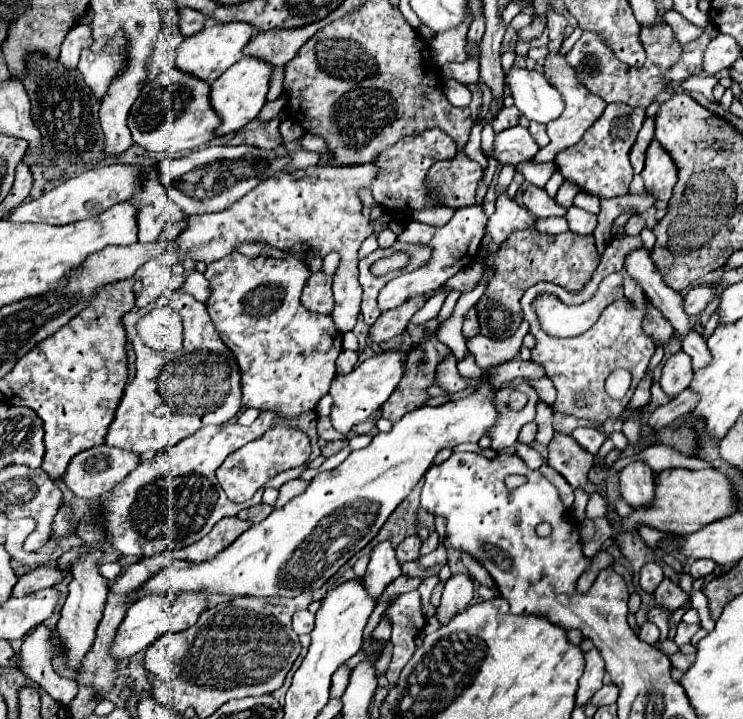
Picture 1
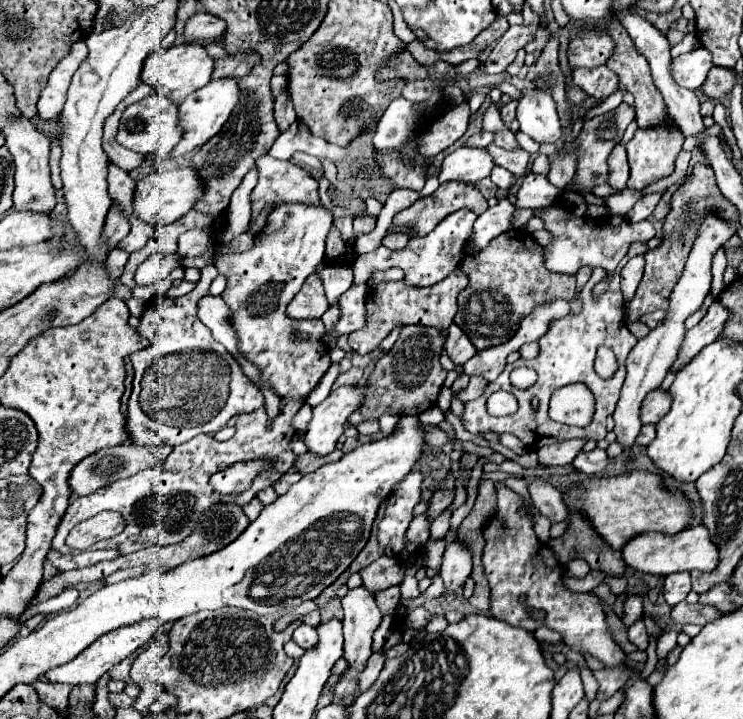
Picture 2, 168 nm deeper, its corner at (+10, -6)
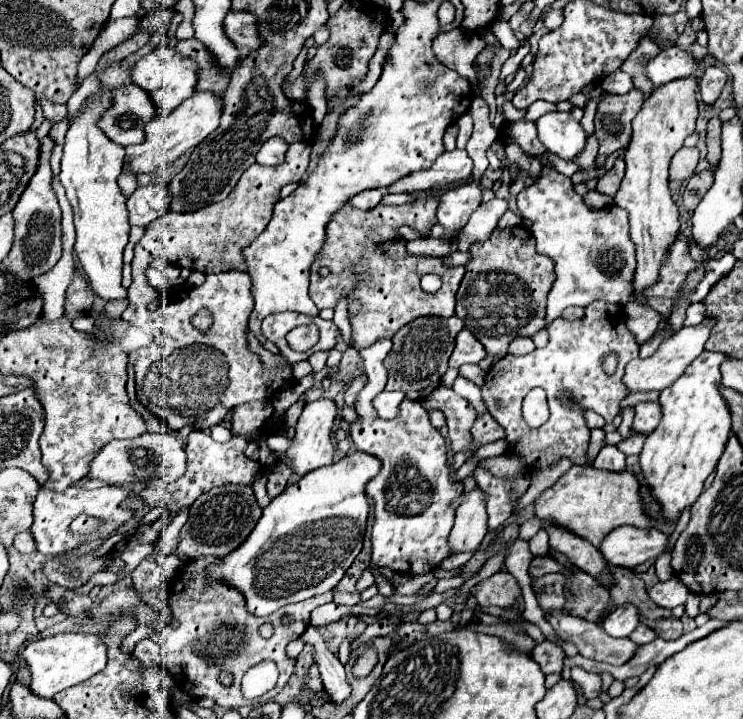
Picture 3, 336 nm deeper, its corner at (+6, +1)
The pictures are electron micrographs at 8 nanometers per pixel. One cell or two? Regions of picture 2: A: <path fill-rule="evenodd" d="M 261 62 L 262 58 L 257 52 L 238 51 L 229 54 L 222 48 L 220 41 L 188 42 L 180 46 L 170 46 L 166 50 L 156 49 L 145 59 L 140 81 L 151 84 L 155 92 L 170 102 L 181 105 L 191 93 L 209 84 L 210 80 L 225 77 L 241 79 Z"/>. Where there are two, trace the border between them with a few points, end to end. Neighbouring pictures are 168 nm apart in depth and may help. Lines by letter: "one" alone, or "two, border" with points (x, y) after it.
A: two, border (205, 43), (205, 49), (213, 59), (212, 78)

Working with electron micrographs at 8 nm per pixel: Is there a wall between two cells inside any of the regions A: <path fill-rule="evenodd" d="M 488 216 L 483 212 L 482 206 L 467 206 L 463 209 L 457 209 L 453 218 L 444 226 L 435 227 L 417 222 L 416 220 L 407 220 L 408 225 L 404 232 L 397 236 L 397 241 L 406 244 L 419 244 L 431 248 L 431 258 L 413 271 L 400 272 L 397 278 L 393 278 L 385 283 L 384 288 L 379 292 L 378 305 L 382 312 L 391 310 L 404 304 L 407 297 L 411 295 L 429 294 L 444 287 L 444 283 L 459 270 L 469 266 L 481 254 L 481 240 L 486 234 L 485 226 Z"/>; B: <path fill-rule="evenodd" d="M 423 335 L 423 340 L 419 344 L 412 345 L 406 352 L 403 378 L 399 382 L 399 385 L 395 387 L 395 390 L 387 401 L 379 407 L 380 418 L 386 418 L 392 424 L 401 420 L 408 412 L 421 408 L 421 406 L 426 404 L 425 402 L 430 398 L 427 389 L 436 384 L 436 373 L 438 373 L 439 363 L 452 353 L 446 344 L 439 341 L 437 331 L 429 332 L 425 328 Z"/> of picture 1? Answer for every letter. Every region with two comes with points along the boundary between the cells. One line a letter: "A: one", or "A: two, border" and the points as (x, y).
A: one
B: one

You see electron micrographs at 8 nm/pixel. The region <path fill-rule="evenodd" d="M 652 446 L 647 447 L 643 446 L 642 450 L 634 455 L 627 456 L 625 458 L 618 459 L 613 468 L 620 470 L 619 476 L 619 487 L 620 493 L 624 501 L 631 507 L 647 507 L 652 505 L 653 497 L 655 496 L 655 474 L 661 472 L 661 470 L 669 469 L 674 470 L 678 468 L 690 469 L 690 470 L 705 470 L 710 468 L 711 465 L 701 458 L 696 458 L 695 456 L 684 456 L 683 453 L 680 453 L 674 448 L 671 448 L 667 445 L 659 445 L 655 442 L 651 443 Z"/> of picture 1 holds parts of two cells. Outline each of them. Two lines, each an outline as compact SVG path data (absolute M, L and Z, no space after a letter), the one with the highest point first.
M652 442L651 444L652 446L649 447L644 445L642 450L637 454L618 459L613 463L613 468L621 471L621 469L627 466L627 464L631 464L631 462L634 462L635 460L643 460L643 462L645 462L645 464L647 464L655 474L658 474L658 472L661 472L661 470L664 469L674 470L682 468L690 470L705 470L711 467L711 465L708 462L705 462L705 460L696 458L696 455L693 457L684 456L683 453L674 450L674 448L671 448L670 446L664 444L659 445L655 442Z
M635 460L621 469L620 493L631 507L652 505L655 496L655 473L643 460Z

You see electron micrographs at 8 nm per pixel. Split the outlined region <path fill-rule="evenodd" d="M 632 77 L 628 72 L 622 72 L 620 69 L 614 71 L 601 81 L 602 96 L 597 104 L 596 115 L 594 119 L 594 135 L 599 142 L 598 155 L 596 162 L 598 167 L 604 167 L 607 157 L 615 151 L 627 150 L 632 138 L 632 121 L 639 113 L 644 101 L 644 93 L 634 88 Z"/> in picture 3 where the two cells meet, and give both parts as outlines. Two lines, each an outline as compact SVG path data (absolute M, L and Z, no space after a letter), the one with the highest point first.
M620 69L614 71L601 81L600 86L603 92L617 95L625 95L634 88L632 77L628 72L622 72Z
M633 88L625 95L603 92L597 104L594 135L599 142L596 162L604 167L607 157L615 151L627 150L632 138L632 121L639 113L644 93Z

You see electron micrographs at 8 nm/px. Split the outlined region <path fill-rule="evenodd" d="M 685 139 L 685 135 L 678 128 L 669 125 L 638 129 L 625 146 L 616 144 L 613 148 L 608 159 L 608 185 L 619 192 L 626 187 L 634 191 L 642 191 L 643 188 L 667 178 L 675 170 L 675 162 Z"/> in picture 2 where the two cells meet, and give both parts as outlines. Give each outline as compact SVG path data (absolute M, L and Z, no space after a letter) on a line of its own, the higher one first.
M669 125L644 130L638 129L635 136L625 144L630 166L628 188L634 191L642 191L643 188L673 174L677 156L682 150L685 139L685 135L678 128Z
M616 144L613 148L608 159L608 167L608 185L619 192L626 189L630 177L630 166L627 151L623 144Z

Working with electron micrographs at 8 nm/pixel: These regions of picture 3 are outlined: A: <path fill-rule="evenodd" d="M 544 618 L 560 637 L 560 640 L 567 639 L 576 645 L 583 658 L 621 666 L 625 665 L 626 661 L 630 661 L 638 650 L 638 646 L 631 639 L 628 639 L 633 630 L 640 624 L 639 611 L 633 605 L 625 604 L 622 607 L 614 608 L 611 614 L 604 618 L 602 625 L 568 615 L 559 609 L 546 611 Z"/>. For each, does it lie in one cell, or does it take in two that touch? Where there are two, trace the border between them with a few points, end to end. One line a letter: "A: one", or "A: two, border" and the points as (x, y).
A: two, border (602, 625), (602, 628), (610, 636), (627, 638)

